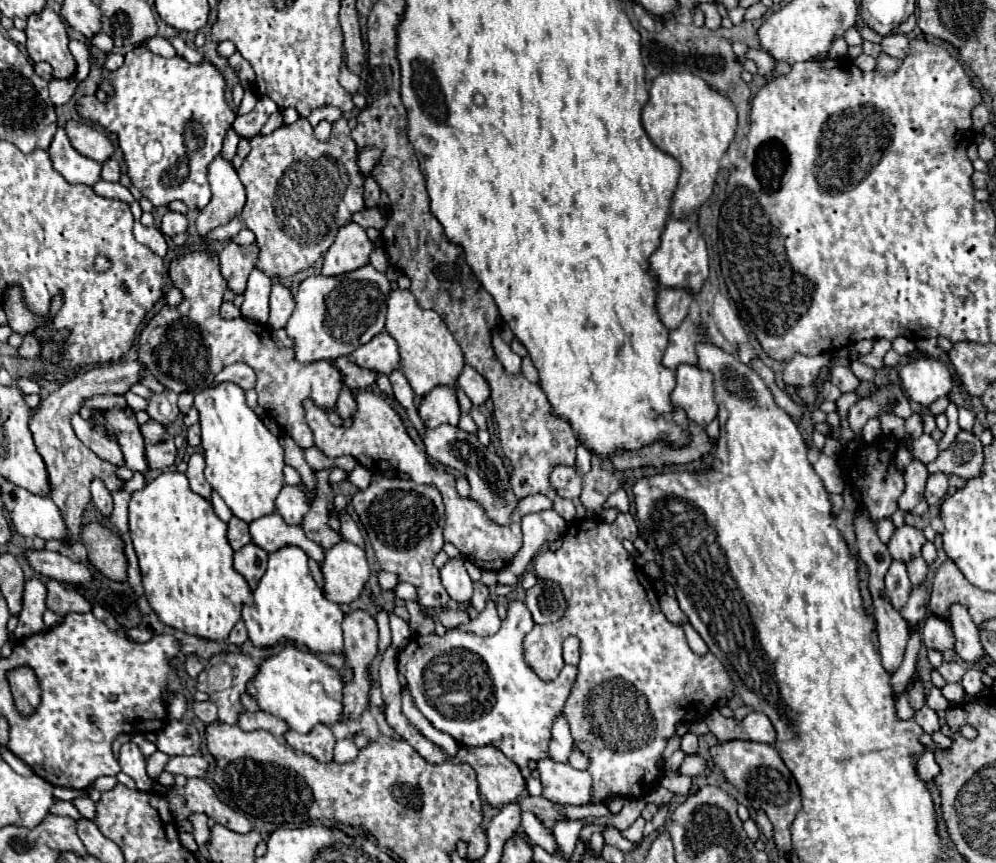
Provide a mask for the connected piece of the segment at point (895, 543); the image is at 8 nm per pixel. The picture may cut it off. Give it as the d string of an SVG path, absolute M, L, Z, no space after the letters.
M903 525L901 529L895 531L895 535L889 541L889 553L893 559L901 561L901 563L909 563L909 559L913 559L913 555L921 553L921 547L925 545L925 535L923 531Z

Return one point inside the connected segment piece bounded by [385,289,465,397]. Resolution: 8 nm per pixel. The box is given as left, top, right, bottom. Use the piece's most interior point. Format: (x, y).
(429, 355)

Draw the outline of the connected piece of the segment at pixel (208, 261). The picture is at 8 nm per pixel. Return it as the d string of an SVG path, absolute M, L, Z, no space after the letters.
M201 249L201 251L191 251L185 253L183 257L177 257L169 265L169 279L171 283L183 293L183 301L175 307L163 305L159 313L155 313L149 321L145 321L141 333L139 333L139 363L145 367L145 373L155 377L165 389L183 393L191 389L205 389L211 387L213 377L223 369L223 365L231 363L247 363L255 373L257 373L257 383L255 391L259 395L259 405L277 421L277 425L287 433L289 437L295 439L295 443L301 449L307 449L313 445L313 435L305 420L305 410L303 401L311 399L320 408L333 408L342 387L342 376L333 363L329 361L315 361L309 365L303 365L295 361L293 349L281 349L273 343L271 331L263 329L259 323L249 323L243 317L239 319L221 319L219 307L223 303L223 293L227 289L227 283L223 275L219 273L219 259L217 253L211 249Z

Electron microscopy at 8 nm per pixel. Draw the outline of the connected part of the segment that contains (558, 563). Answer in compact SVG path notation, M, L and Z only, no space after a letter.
M619 513L617 519L613 523L605 523L601 519L581 519L581 521L573 521L569 523L569 529L563 537L563 545L561 549L557 551L545 551L541 553L537 559L535 559L535 575L545 575L545 579L551 579L553 583L557 583L565 595L565 601L567 601L567 611L565 615L555 621L555 623L547 623L547 625L535 625L533 631L525 637L525 659L527 663L535 669L535 673L545 679L545 681L551 681L559 671L561 671L561 665L563 665L563 659L561 659L561 645L563 641L569 637L569 635L575 635L579 639L579 653L581 653L581 659L579 659L579 673L577 673L577 679L575 679L575 685L573 685L573 693L569 693L569 699L565 701L565 707L563 707L563 717L567 719L569 723L569 729L571 729L571 735L573 735L573 747L577 751L581 751L583 755L589 757L589 767L587 771L591 773L593 777L593 799L591 803L603 803L607 801L611 795L621 795L623 799L641 799L645 797L653 785L659 781L661 777L661 769L663 769L663 749L667 747L667 741L669 737L675 735L675 727L679 723L693 723L693 721L701 721L705 719L705 715L717 707L717 701L719 699L727 699L731 701L733 697L733 681L731 677L727 675L725 667L721 665L721 661L713 655L713 653L705 653L705 655L697 655L689 649L687 645L687 639L685 639L685 633L679 625L673 625L665 619L665 615L661 613L659 609L659 601L657 601L657 593L655 593L655 587L649 585L649 581L643 577L643 571L639 567L635 567L631 555L625 551L623 547L623 541L629 539L629 541L635 541L637 539L637 523L635 519L629 515L629 513Z

